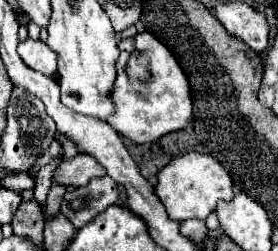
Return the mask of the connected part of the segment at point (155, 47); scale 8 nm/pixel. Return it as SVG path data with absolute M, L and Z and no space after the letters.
M141 33L133 39L133 47L149 59L153 79L151 83L131 83L127 79L127 73L123 71L123 63L127 63L127 41L121 41L119 43L121 57L117 61L117 79L111 93L111 97L115 99L115 113L109 117L109 125L119 135L135 143L151 143L167 133L187 127L193 115L193 99L191 99L187 75L183 73L183 69L179 67L171 51L159 39L155 39L151 33Z

